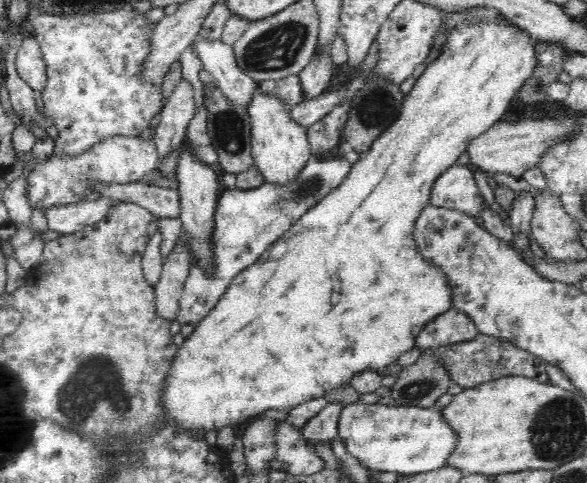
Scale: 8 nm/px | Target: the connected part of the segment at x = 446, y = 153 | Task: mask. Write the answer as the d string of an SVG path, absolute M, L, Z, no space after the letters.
M480 23L479 25L462 25L449 34L447 40L439 44L431 64L425 68L422 76L415 82L413 89L404 99L404 108L397 123L392 124L380 138L378 138L368 153L363 154L352 166L348 177L338 189L330 191L320 202L315 203L291 226L290 230L274 243L269 258L258 260L241 270L228 284L226 292L218 304L197 324L179 346L166 380L165 395L161 398L165 406L167 420L173 420L180 428L189 430L220 431L226 424L241 424L254 416L260 416L265 411L285 410L298 406L306 400L320 398L334 388L347 385L350 378L364 370L374 370L390 366L407 350L415 347L416 337L421 330L432 322L434 318L449 311L453 307L452 291L443 273L436 264L428 262L420 253L416 252L413 228L416 219L429 204L432 188L436 180L447 168L456 164L458 156L468 150L472 140L487 132L495 123L506 119L514 94L522 88L522 84L530 78L536 64L534 55L534 41L526 31L516 25L498 25L498 23Z

